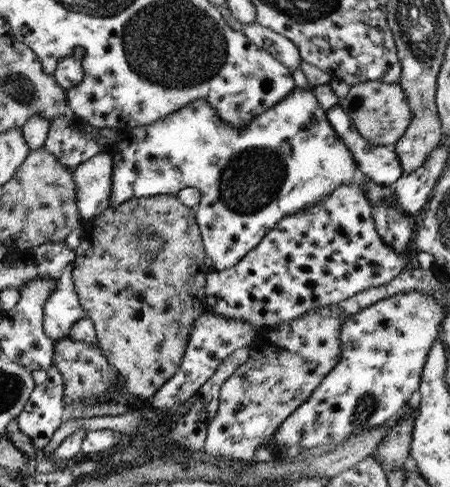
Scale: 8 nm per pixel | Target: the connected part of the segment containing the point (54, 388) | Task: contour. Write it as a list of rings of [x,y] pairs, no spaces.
[[[54,366],[46,373],[47,380],[34,387],[19,414],[19,429],[33,440],[36,452],[48,444],[64,418],[64,379]]]

